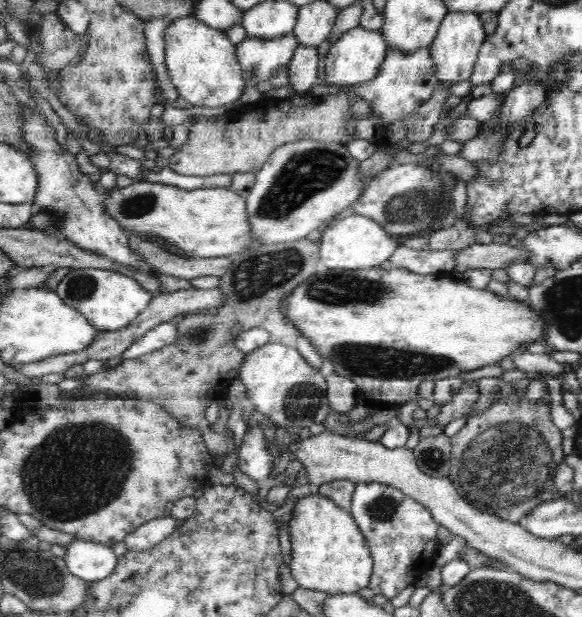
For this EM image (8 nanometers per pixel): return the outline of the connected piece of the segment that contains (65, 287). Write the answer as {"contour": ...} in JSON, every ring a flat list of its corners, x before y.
{"contour":[[83,268,71,269,59,282,57,295,103,331,118,330,131,323,154,297,137,280,111,270]]}

